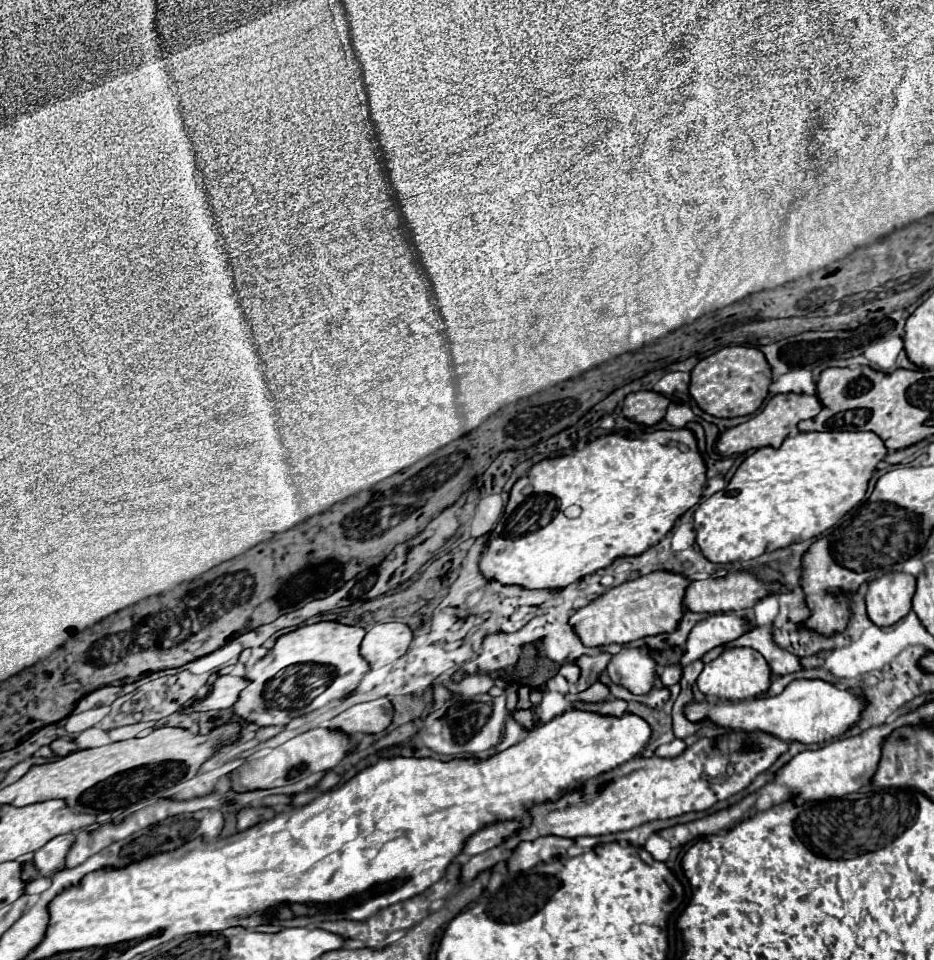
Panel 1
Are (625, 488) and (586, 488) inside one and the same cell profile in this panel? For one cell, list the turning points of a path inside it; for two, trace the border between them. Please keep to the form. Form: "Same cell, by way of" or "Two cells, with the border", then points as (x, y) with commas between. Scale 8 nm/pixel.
Same cell, by way of (624, 489), (606, 484)

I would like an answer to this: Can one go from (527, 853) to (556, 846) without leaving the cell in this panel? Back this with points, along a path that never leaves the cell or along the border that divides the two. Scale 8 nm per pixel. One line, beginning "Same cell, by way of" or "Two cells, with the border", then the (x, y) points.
Same cell, by way of (531, 851), (537, 846)

